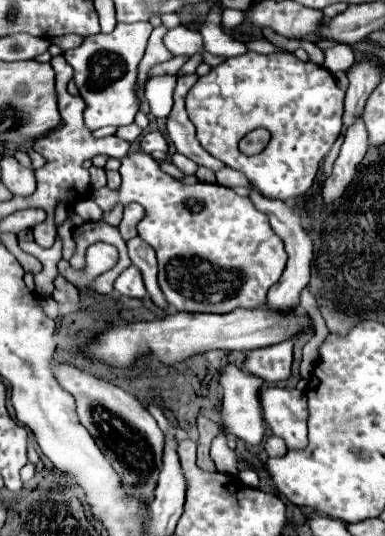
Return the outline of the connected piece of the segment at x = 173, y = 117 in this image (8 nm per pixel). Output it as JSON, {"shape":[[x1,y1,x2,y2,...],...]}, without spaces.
{"shape":[[196,73,178,77,176,89,174,89,174,107,168,115,168,135,170,135,178,153,186,155,188,159,192,159,198,165,204,165,204,167,210,167,212,171,218,171,218,169,224,167,222,161,214,159,210,153,206,153,202,149,202,145,196,139,194,125,188,121,188,115,186,115,186,109,184,109,184,97,186,97,188,89,194,85,196,79,198,79]]}

